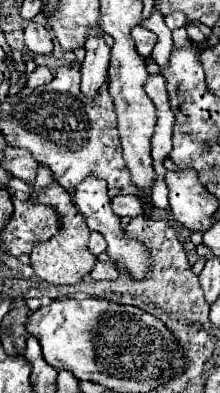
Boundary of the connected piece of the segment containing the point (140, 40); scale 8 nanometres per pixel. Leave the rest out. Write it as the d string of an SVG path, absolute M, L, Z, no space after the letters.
M137 25L137 27L131 29L131 37L133 37L133 41L135 41L137 53L147 59L147 57L151 55L151 51L153 51L155 43L157 43L157 35L151 33L151 31L147 31L147 29L143 29L141 25Z

